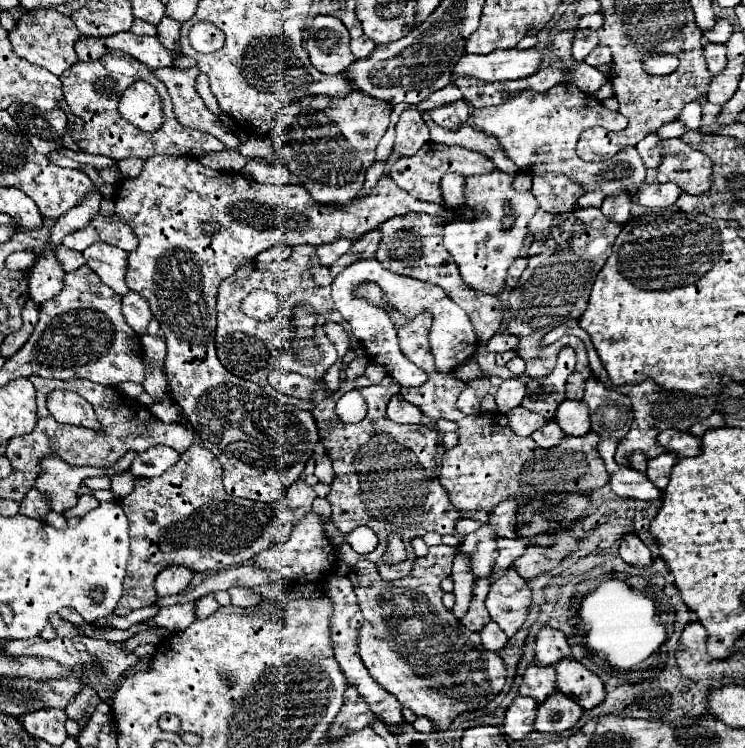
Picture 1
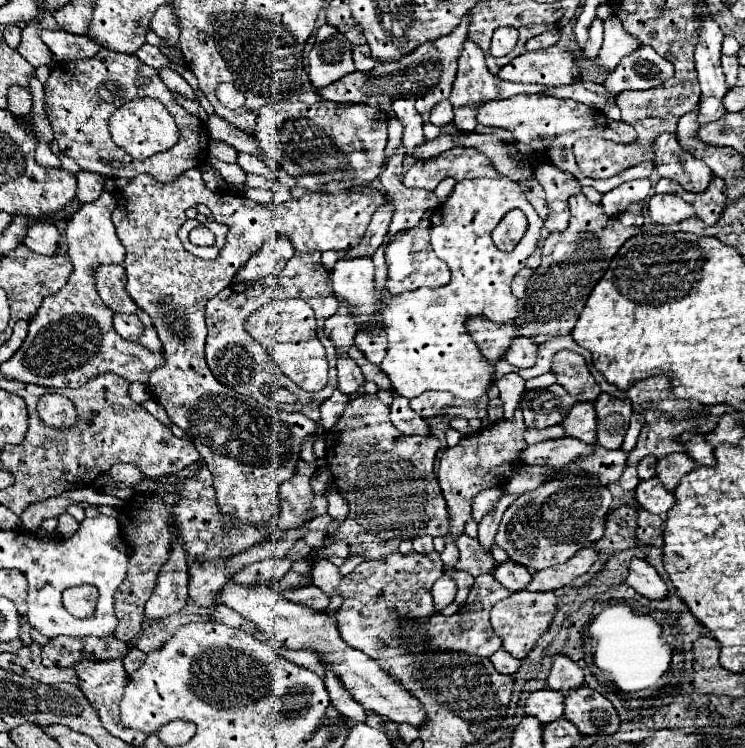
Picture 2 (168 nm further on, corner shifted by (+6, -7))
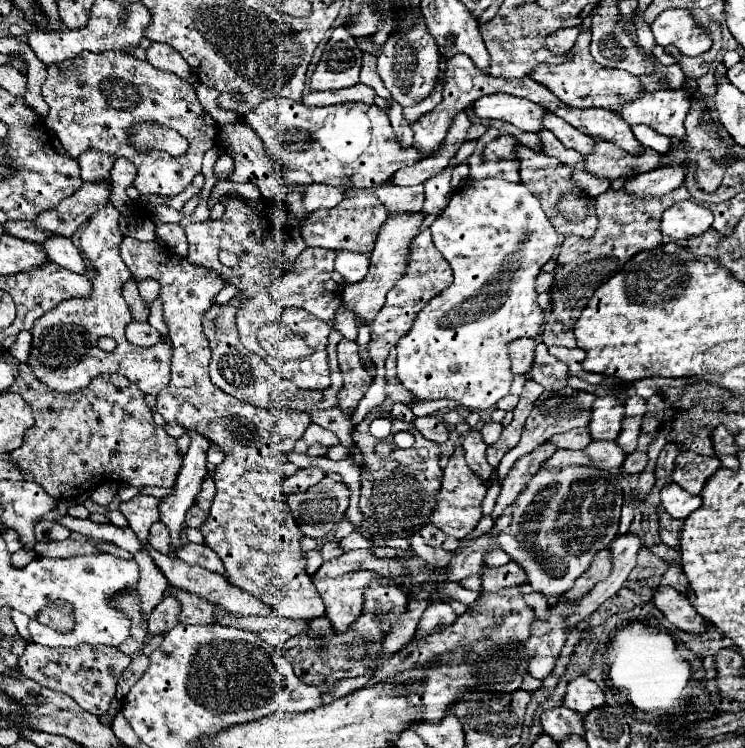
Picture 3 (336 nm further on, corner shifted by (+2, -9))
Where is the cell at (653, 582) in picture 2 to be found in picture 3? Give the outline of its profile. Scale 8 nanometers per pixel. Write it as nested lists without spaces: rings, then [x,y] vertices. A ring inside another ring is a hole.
[[[670,586],[658,588],[654,592],[654,604],[674,626],[684,632],[700,636],[708,630],[708,622],[690,606],[688,598]]]

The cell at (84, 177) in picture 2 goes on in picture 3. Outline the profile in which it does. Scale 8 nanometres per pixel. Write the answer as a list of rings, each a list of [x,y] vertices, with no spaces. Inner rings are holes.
[[[86,150],[86,154],[80,154],[78,158],[80,170],[82,170],[82,180],[92,182],[94,180],[94,166],[104,166],[104,160],[114,160],[108,154],[98,154],[98,150]]]

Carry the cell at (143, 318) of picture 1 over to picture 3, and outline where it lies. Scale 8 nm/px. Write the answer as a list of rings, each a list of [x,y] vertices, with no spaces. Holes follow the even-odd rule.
[[[130,322],[126,326],[126,338],[130,344],[134,346],[142,346],[142,348],[150,348],[160,340],[160,332],[156,328],[152,328],[150,324],[140,324],[140,322]]]

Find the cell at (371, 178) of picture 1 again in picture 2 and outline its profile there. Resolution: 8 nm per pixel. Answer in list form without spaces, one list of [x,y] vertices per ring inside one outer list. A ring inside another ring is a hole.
[[[392,118],[388,124],[388,144],[386,144],[386,158],[390,158],[392,154],[396,154],[396,150],[402,144],[402,124]]]

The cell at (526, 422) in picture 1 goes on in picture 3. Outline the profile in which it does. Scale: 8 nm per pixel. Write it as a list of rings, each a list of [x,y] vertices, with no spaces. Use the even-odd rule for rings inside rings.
[[[578,428],[578,430],[570,430],[566,434],[558,434],[554,438],[550,438],[548,442],[554,442],[558,448],[568,448],[568,450],[584,450],[590,442],[590,430],[588,428]]]

